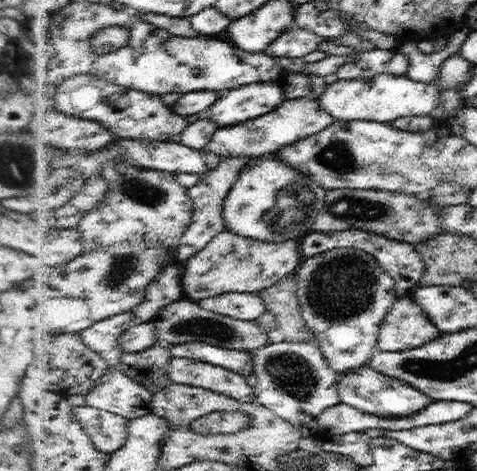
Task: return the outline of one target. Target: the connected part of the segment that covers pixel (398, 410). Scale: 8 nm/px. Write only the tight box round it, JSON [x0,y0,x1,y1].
[340,364,434,417]

